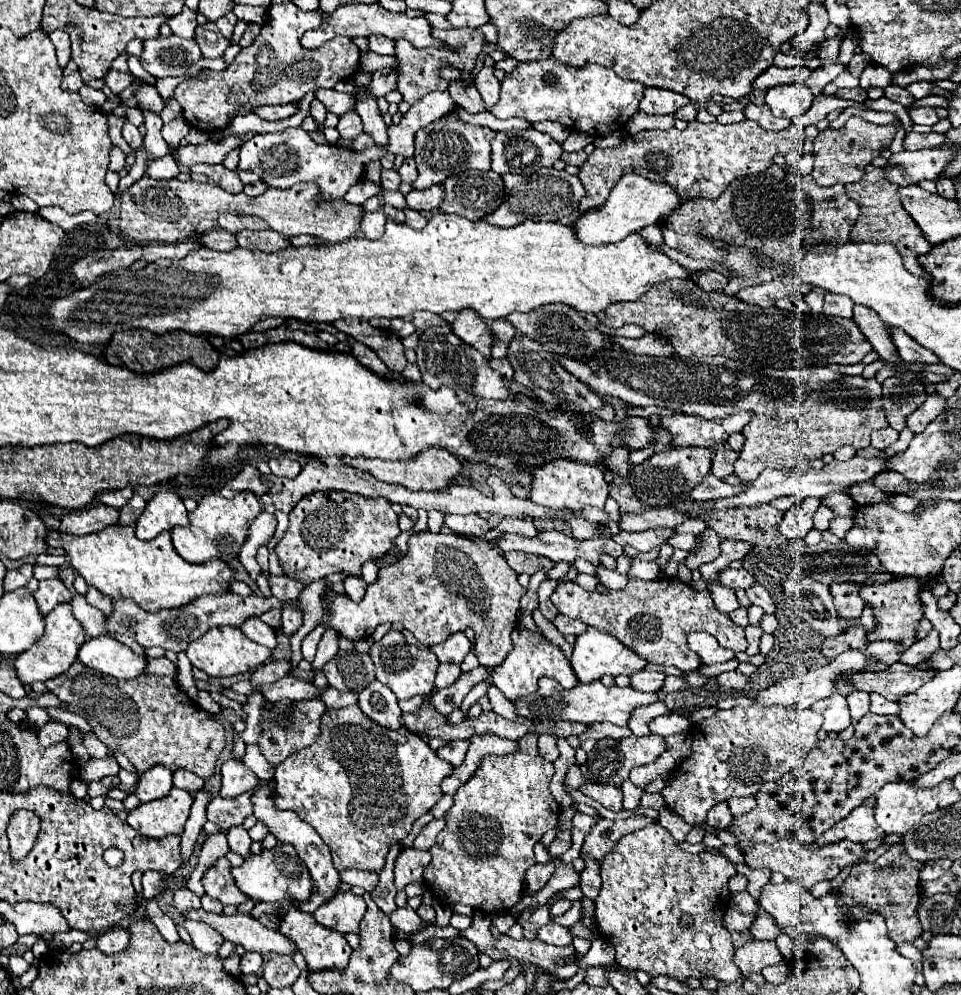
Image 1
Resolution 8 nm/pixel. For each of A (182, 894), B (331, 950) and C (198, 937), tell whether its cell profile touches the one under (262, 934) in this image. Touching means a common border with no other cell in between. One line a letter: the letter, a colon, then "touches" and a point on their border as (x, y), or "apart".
A: touches (190, 909)
B: touches (288, 938)
C: touches (209, 926)

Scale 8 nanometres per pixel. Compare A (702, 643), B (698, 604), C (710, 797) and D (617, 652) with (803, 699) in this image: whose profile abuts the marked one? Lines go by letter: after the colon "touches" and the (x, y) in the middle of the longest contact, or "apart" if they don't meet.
A: apart
B: apart
C: touches (782, 706)
D: apart

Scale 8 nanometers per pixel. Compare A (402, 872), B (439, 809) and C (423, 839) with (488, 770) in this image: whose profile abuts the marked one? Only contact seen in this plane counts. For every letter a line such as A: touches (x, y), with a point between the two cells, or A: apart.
A: touches (427, 865)
B: touches (450, 808)
C: touches (438, 832)

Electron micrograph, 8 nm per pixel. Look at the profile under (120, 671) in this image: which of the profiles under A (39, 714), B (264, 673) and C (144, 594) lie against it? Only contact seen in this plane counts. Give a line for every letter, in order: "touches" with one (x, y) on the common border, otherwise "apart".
A: apart
B: apart
C: apart

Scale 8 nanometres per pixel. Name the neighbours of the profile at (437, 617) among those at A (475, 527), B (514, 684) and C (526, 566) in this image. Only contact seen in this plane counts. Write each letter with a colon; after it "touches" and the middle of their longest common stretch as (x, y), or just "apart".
A: touches (454, 532)
B: touches (512, 646)
C: touches (509, 565)

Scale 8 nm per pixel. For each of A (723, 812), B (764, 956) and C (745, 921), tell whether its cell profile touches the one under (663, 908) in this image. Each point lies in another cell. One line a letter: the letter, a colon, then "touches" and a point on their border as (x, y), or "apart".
A: apart
B: touches (735, 964)
C: touches (723, 921)

